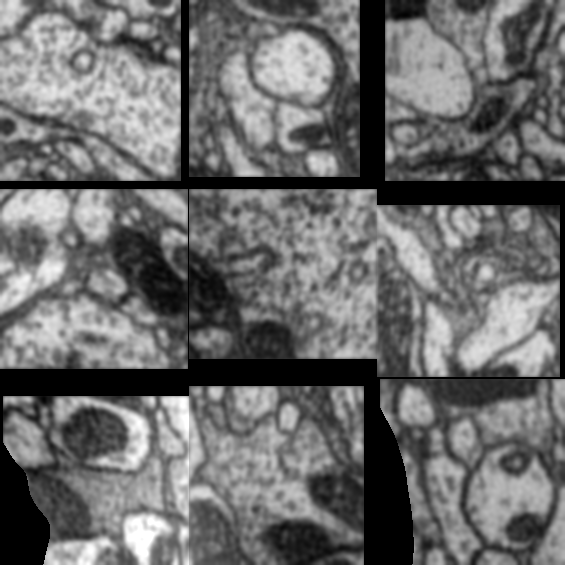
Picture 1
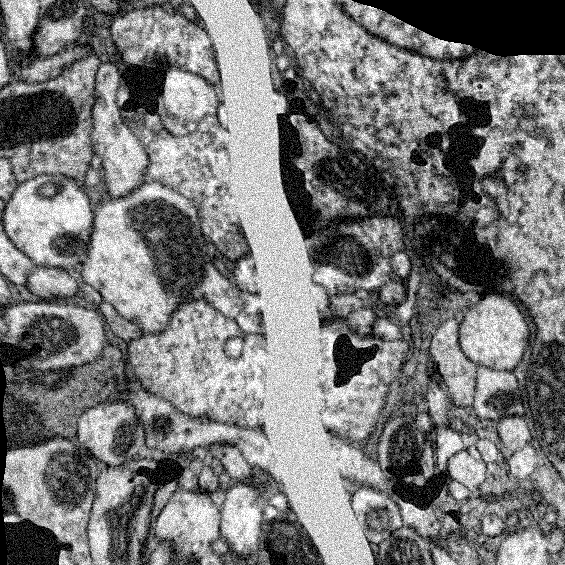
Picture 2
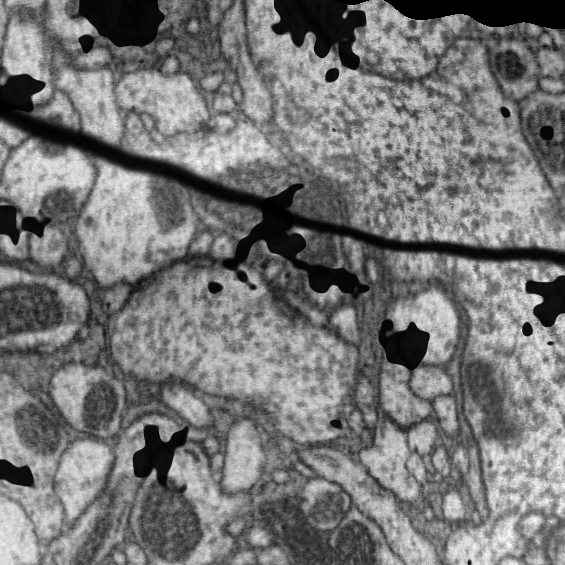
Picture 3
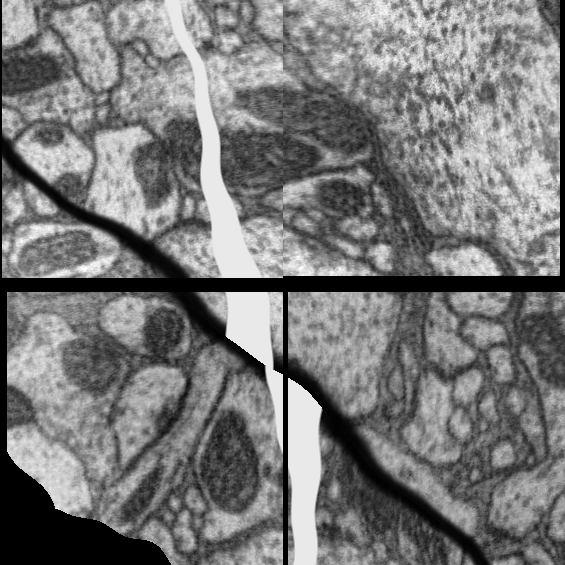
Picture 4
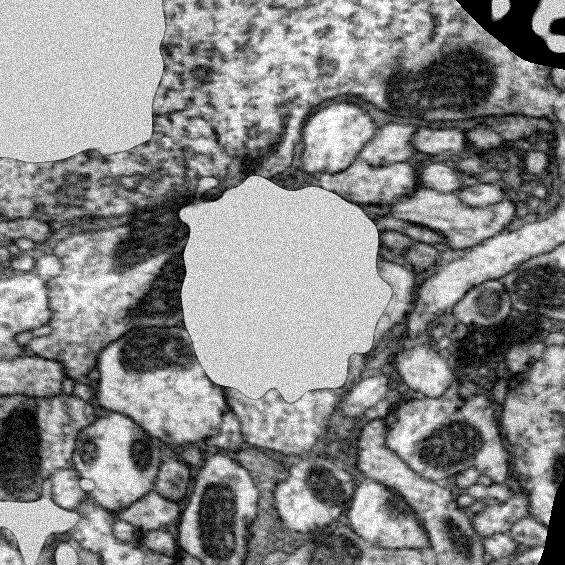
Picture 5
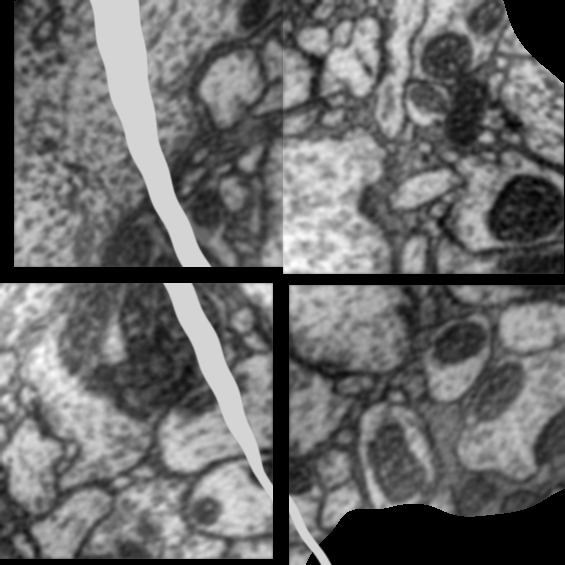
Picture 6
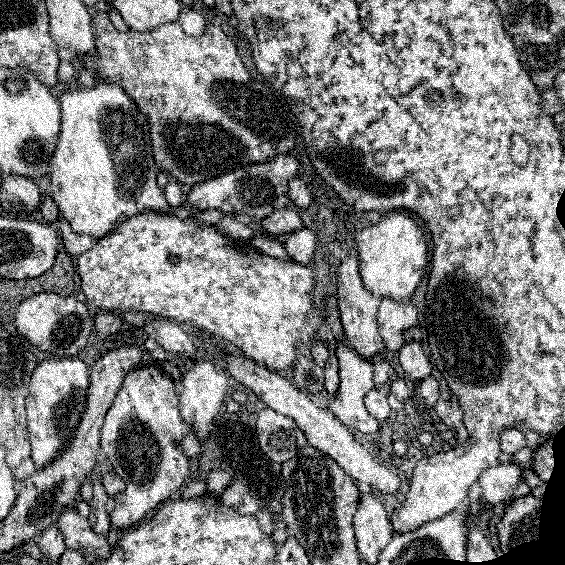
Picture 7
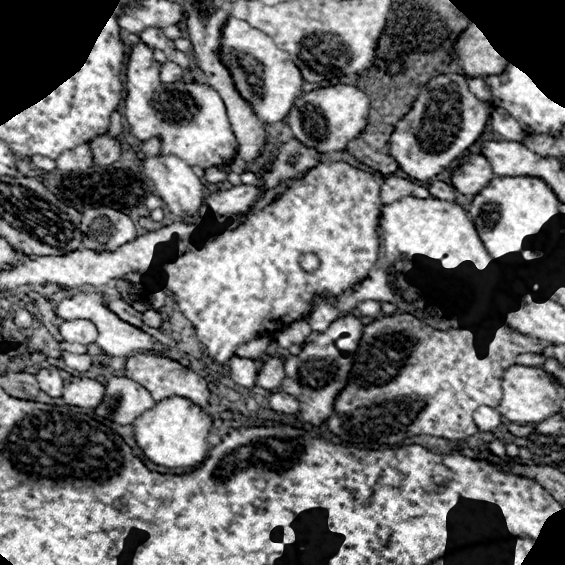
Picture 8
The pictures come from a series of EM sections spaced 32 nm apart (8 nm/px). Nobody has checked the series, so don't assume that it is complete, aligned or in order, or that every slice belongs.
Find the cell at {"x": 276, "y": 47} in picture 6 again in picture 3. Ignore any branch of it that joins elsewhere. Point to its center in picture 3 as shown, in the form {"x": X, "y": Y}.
{"x": 428, "y": 382}

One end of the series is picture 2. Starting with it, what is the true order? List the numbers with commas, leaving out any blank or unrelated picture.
2, 1, 8, 7, 5, 4, 3, 6

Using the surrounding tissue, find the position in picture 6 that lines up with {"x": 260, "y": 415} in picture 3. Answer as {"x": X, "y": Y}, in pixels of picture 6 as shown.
{"x": 383, "y": 193}

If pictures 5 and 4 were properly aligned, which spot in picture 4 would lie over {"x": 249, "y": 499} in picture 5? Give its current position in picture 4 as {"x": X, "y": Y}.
{"x": 95, "y": 269}

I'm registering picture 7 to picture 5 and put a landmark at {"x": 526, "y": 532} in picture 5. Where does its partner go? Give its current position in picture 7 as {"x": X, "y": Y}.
{"x": 70, "y": 564}

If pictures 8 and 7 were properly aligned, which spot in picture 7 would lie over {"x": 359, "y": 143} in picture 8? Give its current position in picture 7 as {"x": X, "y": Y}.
{"x": 58, "y": 291}

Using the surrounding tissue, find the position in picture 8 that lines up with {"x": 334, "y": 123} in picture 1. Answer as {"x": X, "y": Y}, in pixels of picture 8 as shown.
{"x": 107, "y": 427}

